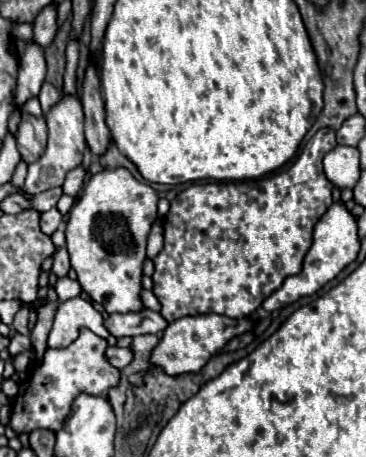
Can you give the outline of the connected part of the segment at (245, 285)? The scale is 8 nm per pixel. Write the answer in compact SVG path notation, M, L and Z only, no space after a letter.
M320 128L302 148L290 170L246 182L206 182L182 190L164 216L164 248L152 260L152 292L160 300L160 314L170 324L184 316L222 314L228 318L246 318L276 292L286 276L300 274L306 252L312 246L316 220L332 204L332 182L322 170L322 158L336 148L336 130Z

